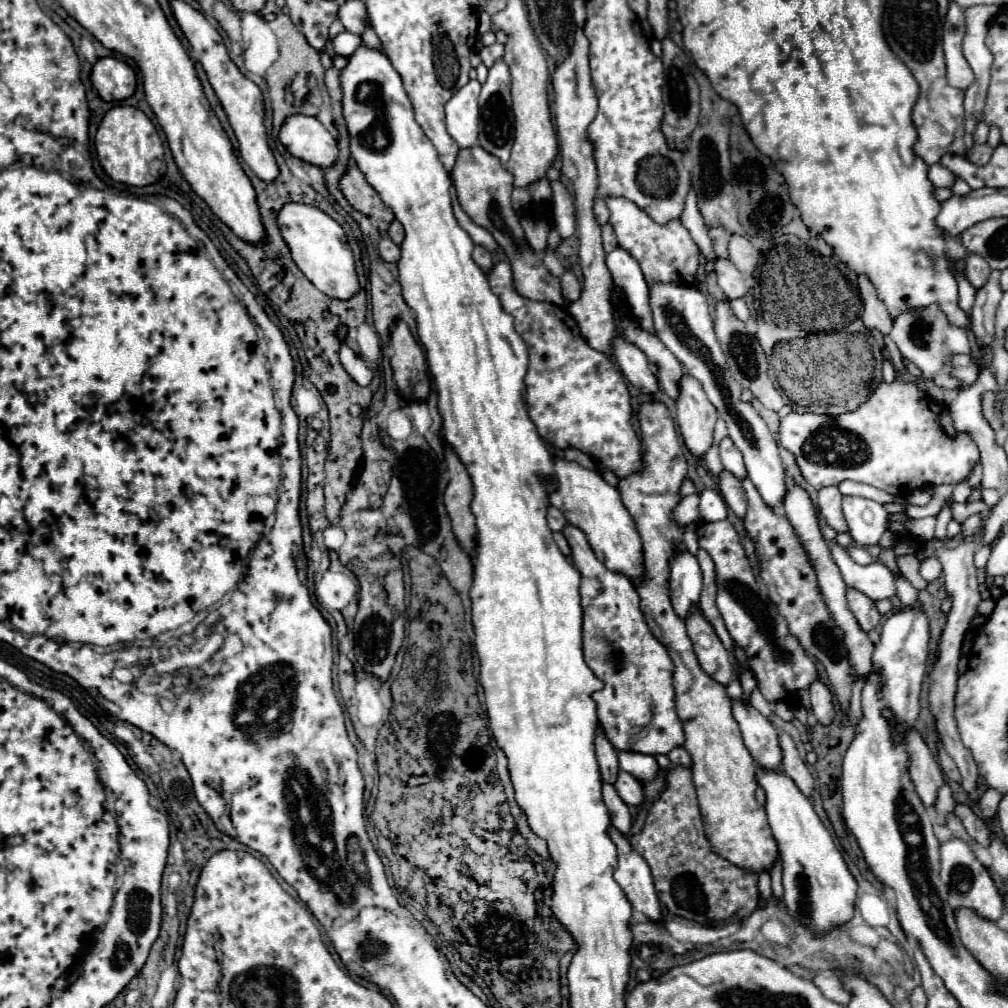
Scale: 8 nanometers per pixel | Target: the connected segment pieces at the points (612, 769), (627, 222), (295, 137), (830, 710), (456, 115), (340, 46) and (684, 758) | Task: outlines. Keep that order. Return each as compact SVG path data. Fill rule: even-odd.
M598 725L596 729L596 759L598 759L598 765L600 765L600 773L602 773L602 779L608 781L608 783L614 783L616 781L616 775L618 775L618 751L610 745L606 733L602 733L602 727Z
M606 197L606 205L610 209L610 223L614 225L618 245L638 259L648 285L652 285L654 281L692 283L700 265L700 251L690 233L682 227L680 219L658 225L652 217L648 217L648 213L644 213L642 209L638 209L638 205L624 197Z
M300 113L286 117L278 137L294 157L318 167L332 165L338 155L336 139L316 117L306 117Z
M812 681L810 683L810 701L812 701L812 711L816 719L822 725L828 725L834 719L834 707L832 707L832 693L822 681Z
M472 79L446 103L446 127L460 147L472 147L478 142L480 83Z
M342 31L334 37L334 51L342 57L348 57L350 53L354 53L354 49L358 47L360 43L360 37L354 35L354 33L348 33L348 31Z
M676 747L676 749L672 749L672 751L668 753L668 759L670 759L672 763L676 763L676 765L690 767L690 755L688 755L688 751L686 751L684 747Z

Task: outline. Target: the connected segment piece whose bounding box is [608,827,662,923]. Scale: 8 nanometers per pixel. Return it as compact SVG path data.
M610 827L608 835L618 849L618 867L614 871L614 879L624 889L628 901L632 903L636 911L660 923L662 907L660 907L654 883L652 883L650 867L646 865L642 855L632 849L630 841L616 827Z

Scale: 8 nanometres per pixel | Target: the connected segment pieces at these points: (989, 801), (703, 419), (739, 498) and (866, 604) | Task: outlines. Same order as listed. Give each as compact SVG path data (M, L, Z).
M988 789L984 795L982 795L982 801L980 801L980 813L984 815L986 821L990 821L992 817L996 817L996 807L998 807L998 801L1002 799L1002 795L994 789Z
M688 373L682 375L676 407L676 423L680 427L688 451L696 457L702 457L712 445L712 431L718 413L708 401L702 383L696 377L690 377Z
M722 471L718 475L718 485L720 485L720 495L724 497L726 505L742 519L746 513L746 495L744 495L742 483L732 473Z
M848 589L848 607L854 613L854 617L856 617L862 631L870 633L872 629L878 627L882 615L876 611L874 601L868 599L864 593L860 593L856 589Z

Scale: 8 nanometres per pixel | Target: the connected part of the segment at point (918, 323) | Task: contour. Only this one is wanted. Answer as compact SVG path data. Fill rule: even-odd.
M928 305L922 309L906 309L906 313L900 313L894 319L894 327L890 331L890 339L898 345L900 353L912 361L924 375L924 379L932 381L934 385L942 387L942 389L962 389L962 381L958 381L958 377L952 375L954 363L952 357L962 353L962 355L970 355L970 339L968 339L968 329L966 327L956 327L950 325L948 317L942 313L942 309L938 309L938 305Z

